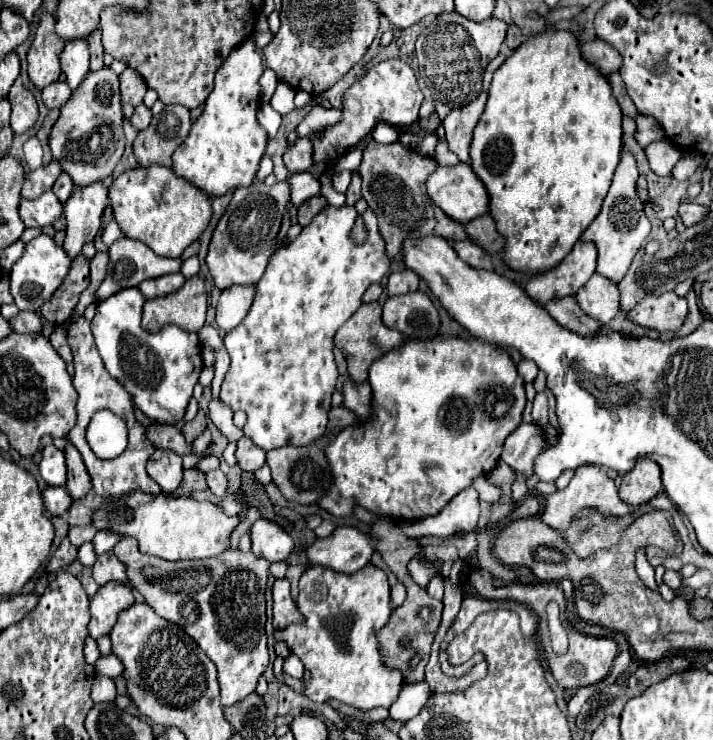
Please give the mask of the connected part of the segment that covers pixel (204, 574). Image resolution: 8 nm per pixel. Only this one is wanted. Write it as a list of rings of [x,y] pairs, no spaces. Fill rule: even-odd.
[[[120,538],[120,542],[114,546],[114,554],[118,560],[126,564],[126,576],[130,584],[144,596],[146,604],[162,618],[168,618],[170,622],[184,628],[198,646],[208,654],[208,658],[218,668],[218,682],[222,690],[222,706],[232,706],[252,694],[256,690],[258,678],[264,674],[268,666],[268,648],[266,648],[266,602],[264,602],[264,590],[268,580],[268,566],[270,562],[264,558],[254,556],[252,552],[238,552],[234,548],[228,548],[228,552],[208,558],[208,560],[196,560],[196,562],[166,562],[156,556],[142,554],[138,550],[138,544],[134,538]]]

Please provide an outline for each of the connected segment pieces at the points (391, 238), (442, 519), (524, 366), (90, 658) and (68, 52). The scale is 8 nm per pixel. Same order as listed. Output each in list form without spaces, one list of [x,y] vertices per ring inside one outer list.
[[[370,140],[364,148],[364,156],[356,172],[362,178],[362,198],[376,212],[378,232],[386,244],[386,254],[390,260],[402,250],[402,242],[406,236],[422,238],[426,234],[438,234],[448,240],[466,240],[466,232],[462,224],[448,218],[436,204],[430,202],[426,194],[426,178],[434,172],[436,162],[428,156],[418,154],[418,150],[394,144],[380,144]]]
[[[470,486],[464,488],[460,494],[456,494],[456,498],[452,498],[440,514],[416,522],[402,522],[400,530],[410,538],[420,538],[420,536],[448,538],[454,534],[474,532],[478,520],[480,520],[478,492]]]
[[[520,360],[518,362],[518,374],[524,378],[524,382],[534,382],[538,374],[538,366],[532,360]]]
[[[86,638],[84,656],[86,656],[86,662],[88,662],[88,664],[94,664],[94,662],[100,658],[100,650],[98,650],[98,644],[96,644],[94,638]]]
[[[72,40],[66,42],[62,54],[60,54],[60,66],[66,74],[66,82],[72,90],[78,88],[78,84],[84,80],[84,76],[90,72],[90,52],[86,40]]]

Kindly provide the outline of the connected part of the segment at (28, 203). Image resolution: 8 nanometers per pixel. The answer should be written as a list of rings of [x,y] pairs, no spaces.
[[[48,190],[36,200],[22,200],[18,212],[20,212],[20,220],[26,226],[42,228],[56,222],[62,216],[62,204],[54,196],[54,192]]]

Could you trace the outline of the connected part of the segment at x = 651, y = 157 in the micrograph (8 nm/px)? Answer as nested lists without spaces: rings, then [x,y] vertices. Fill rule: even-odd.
[[[668,140],[652,142],[644,152],[648,166],[656,176],[672,176],[672,168],[682,156],[682,152]]]

